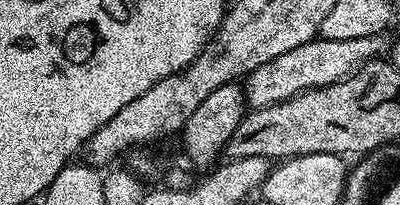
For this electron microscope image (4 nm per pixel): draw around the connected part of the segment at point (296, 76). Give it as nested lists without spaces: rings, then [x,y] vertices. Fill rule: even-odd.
[[[381,36],[331,41],[315,39],[300,47],[292,47],[292,51],[284,51],[284,55],[276,55],[276,59],[256,67],[256,71],[252,71],[244,78],[246,104],[250,109],[272,107],[281,101],[290,101],[297,93],[328,87],[332,83],[342,81],[351,73],[361,69],[367,61],[383,56],[382,40]]]

